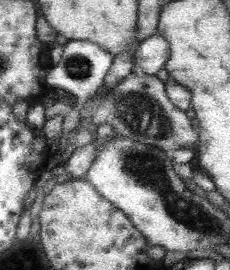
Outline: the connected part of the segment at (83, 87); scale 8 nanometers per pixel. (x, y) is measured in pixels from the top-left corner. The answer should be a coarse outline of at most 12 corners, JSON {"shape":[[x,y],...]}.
{"shape":[[67,40],[47,76],[77,108],[104,83],[112,54]]}

